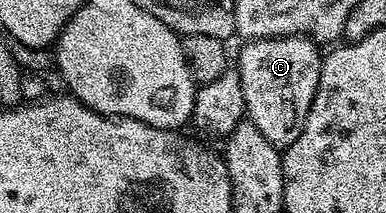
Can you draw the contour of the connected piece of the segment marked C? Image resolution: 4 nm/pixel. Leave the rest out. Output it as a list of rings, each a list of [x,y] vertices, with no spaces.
[[[275,36],[269,40],[249,40],[240,52],[240,81],[247,119],[258,126],[258,131],[281,150],[294,146],[306,114],[318,90],[322,52],[316,41],[307,36]]]

